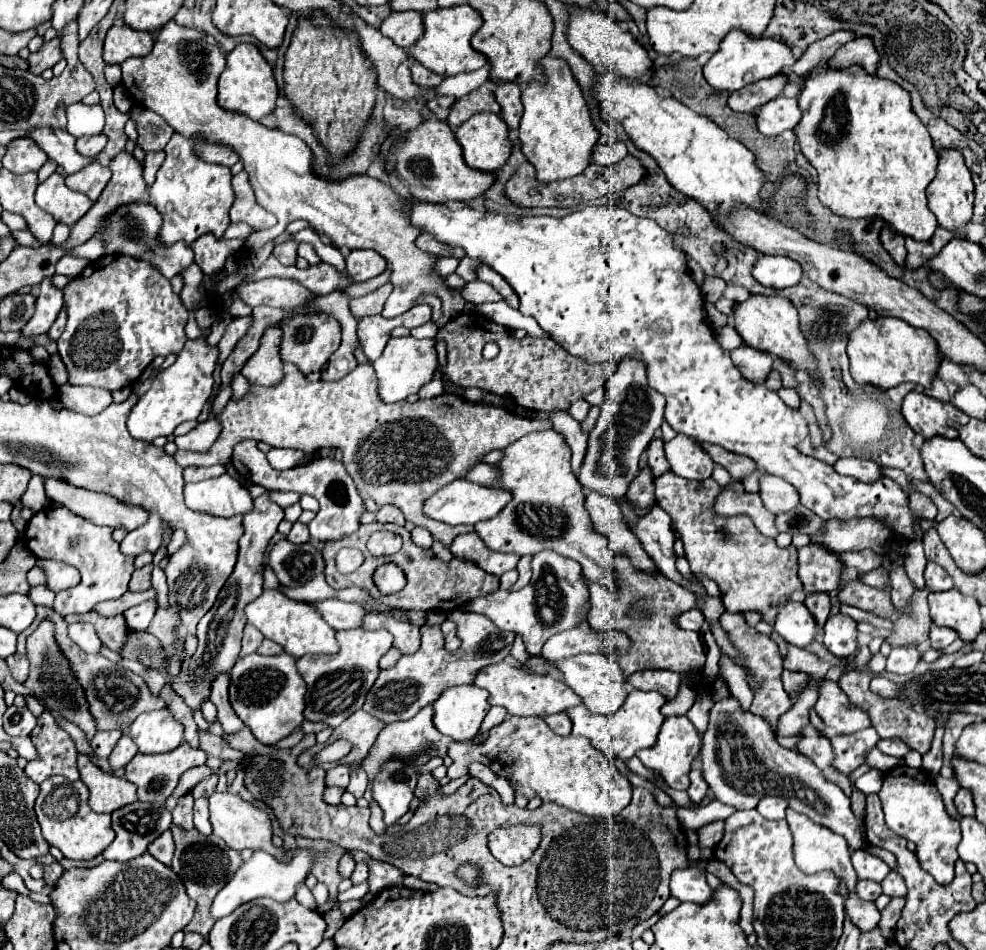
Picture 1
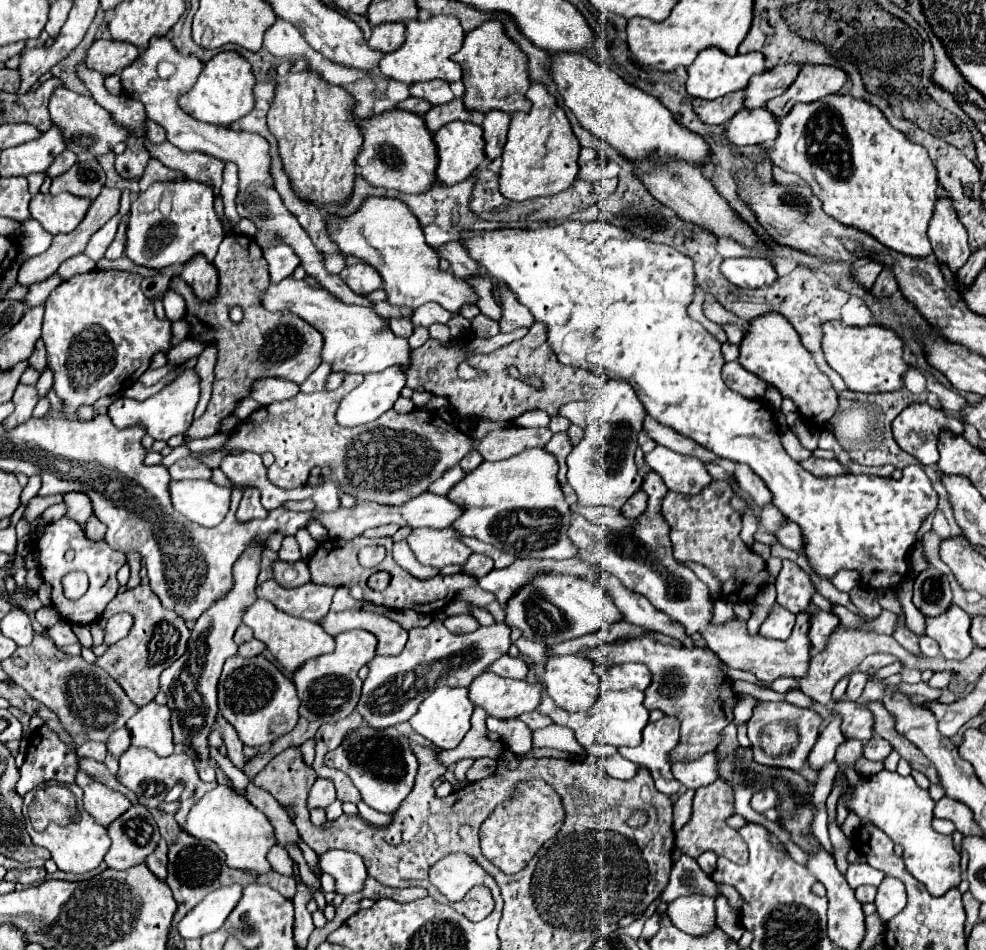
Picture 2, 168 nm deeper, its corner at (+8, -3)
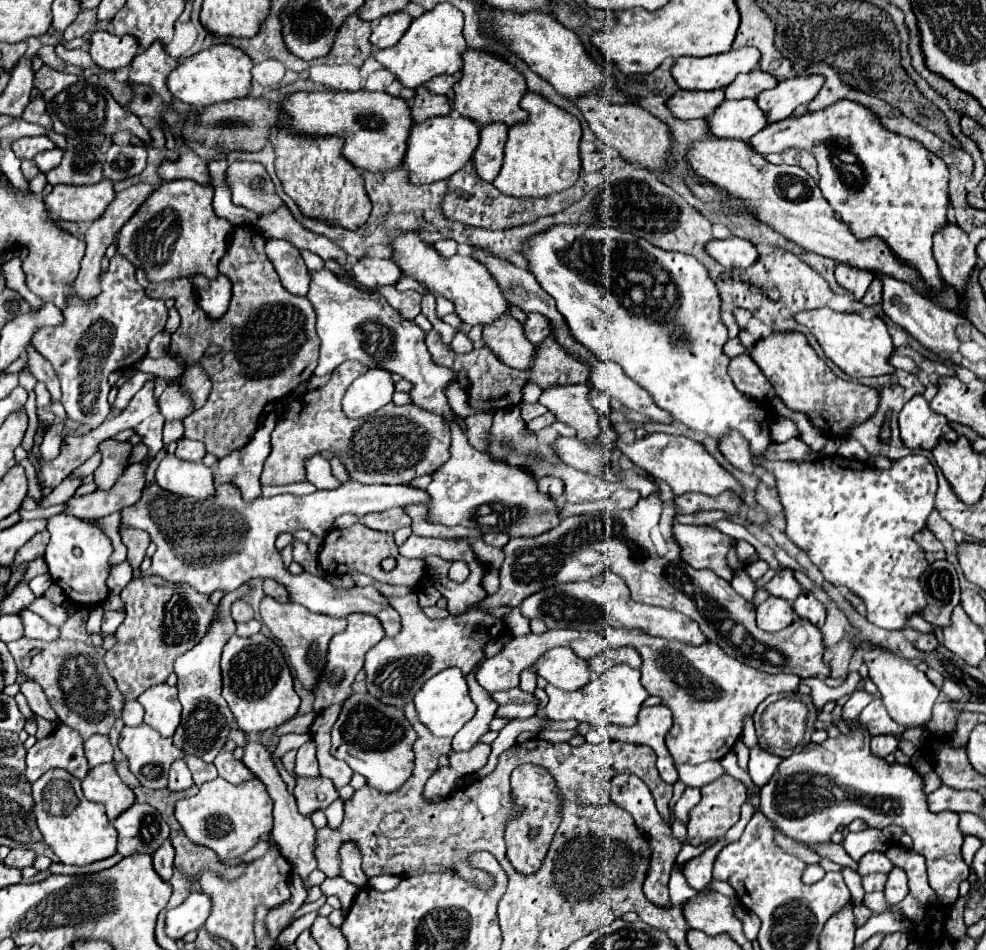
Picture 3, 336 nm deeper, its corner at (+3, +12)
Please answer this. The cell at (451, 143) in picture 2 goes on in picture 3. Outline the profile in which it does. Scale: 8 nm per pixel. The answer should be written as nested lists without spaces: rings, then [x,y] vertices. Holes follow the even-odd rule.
[[[451,113],[447,117],[433,117],[423,123],[415,123],[409,133],[409,149],[405,153],[405,163],[401,163],[409,171],[411,185],[425,185],[435,183],[441,179],[449,179],[457,173],[473,155],[475,147],[479,145],[479,125]]]

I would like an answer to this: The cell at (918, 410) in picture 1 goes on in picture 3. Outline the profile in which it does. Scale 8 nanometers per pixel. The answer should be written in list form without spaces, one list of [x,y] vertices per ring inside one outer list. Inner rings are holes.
[[[915,395],[899,413],[901,439],[909,449],[931,451],[939,439],[957,441],[957,433],[949,427],[947,419],[933,413],[923,395]]]

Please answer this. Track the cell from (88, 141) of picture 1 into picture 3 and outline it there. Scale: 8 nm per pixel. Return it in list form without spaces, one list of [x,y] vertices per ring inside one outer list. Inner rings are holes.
[[[51,149],[51,151],[39,153],[33,161],[35,161],[35,165],[37,165],[37,169],[39,169],[39,171],[47,173],[49,169],[53,169],[53,167],[57,167],[57,165],[59,165],[61,157],[63,157],[63,151],[61,151],[61,149]]]

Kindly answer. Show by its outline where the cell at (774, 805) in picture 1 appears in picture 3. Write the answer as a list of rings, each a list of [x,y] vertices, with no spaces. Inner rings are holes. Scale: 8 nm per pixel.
[[[753,747],[751,749],[751,755],[749,755],[749,775],[751,775],[751,781],[759,787],[763,787],[769,777],[775,773],[777,765],[781,763],[781,757],[761,749],[761,747]]]

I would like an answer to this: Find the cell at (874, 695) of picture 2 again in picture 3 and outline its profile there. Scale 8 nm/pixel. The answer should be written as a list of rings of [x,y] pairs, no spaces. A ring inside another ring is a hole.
[[[855,691],[855,693],[849,697],[849,701],[843,705],[843,719],[845,719],[845,721],[855,721],[855,719],[859,717],[859,713],[863,711],[863,707],[865,707],[871,699],[875,699],[875,697],[869,695],[867,691]]]

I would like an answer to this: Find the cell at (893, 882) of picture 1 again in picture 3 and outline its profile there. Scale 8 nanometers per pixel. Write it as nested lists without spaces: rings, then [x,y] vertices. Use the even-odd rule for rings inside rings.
[[[895,867],[895,869],[889,873],[889,879],[887,879],[887,885],[885,885],[883,892],[886,901],[893,901],[893,903],[897,903],[897,899],[901,901],[903,897],[907,896],[909,893],[908,878],[903,869]],[[891,893],[899,893],[899,897],[889,897]]]

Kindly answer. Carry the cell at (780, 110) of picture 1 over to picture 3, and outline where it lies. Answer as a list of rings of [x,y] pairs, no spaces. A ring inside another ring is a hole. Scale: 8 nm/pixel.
[[[753,99],[721,101],[713,115],[707,117],[707,125],[717,139],[749,141],[767,125],[767,117]]]

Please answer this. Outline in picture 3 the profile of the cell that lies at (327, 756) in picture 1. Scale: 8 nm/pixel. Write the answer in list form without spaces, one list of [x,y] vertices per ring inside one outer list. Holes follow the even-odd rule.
[[[353,693],[343,703],[331,737],[331,755],[345,761],[355,773],[361,773],[367,779],[367,785],[389,793],[397,791],[411,777],[415,759],[413,743],[417,735],[399,707],[375,701],[369,693]]]

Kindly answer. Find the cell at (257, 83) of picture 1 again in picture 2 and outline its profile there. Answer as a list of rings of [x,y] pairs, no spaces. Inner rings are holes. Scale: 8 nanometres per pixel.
[[[226,50],[216,54],[210,62],[206,62],[204,72],[198,76],[194,88],[180,98],[180,106],[196,120],[218,126],[230,126],[232,122],[244,118],[254,110],[254,84],[256,78],[252,74],[250,62],[238,52]]]

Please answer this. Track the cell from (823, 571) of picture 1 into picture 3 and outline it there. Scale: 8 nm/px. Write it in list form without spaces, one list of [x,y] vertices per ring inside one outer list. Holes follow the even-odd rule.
[[[781,569],[769,583],[763,585],[763,589],[769,595],[781,597],[785,601],[795,601],[795,597],[801,593],[801,585],[795,581],[791,569]]]

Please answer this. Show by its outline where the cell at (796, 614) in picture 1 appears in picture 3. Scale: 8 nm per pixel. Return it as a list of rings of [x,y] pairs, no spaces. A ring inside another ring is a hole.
[[[767,597],[757,607],[757,627],[761,627],[763,631],[781,631],[789,627],[793,619],[795,619],[795,613],[791,605],[783,599]]]

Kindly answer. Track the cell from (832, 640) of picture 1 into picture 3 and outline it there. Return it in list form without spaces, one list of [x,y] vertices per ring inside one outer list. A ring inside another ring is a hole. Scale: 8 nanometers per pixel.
[[[803,589],[801,595],[793,601],[793,611],[795,611],[797,617],[807,619],[809,623],[813,623],[813,625],[819,627],[819,629],[823,627],[825,613],[827,613],[827,609],[823,607],[823,603],[817,601],[817,599],[813,597],[813,593],[807,591],[807,589]]]

